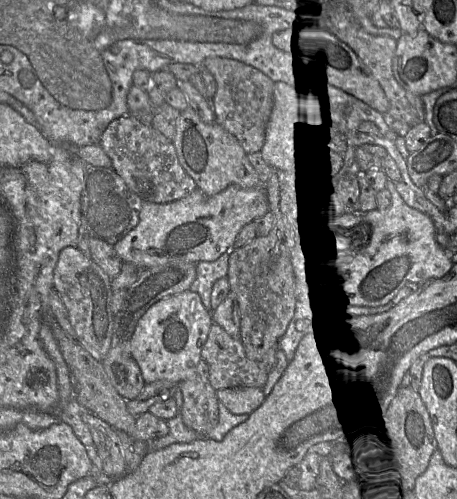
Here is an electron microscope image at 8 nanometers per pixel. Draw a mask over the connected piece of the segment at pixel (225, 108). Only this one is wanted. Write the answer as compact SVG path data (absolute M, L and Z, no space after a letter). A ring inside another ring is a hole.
M222 57L207 58L200 69L208 70L217 84L211 104L215 122L238 140L247 156L260 153L272 112L273 81L252 66Z

